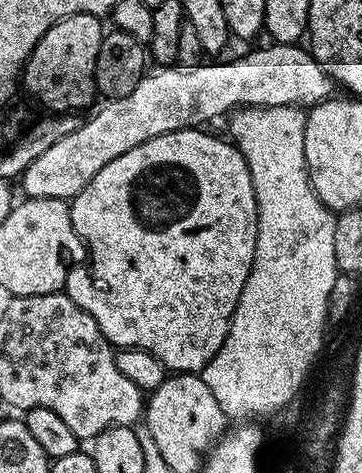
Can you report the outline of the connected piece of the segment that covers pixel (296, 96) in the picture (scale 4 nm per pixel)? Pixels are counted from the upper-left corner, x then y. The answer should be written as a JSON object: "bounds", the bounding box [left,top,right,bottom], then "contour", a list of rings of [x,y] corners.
{"bounds":[22,44,333,200],"contour":[[[267,44],[264,50],[253,50],[244,58],[239,58],[236,62],[219,62],[223,60],[215,60],[212,66],[208,64],[200,64],[197,66],[164,66],[162,68],[155,68],[144,73],[142,80],[137,84],[137,88],[133,88],[133,92],[129,92],[129,96],[121,96],[120,98],[113,98],[104,101],[103,107],[96,112],[92,118],[84,117],[79,123],[77,132],[69,132],[69,136],[64,136],[58,144],[53,144],[53,148],[49,148],[41,156],[37,156],[37,160],[33,160],[33,164],[29,164],[29,168],[25,168],[22,177],[27,181],[27,191],[25,191],[28,198],[66,198],[68,200],[76,198],[86,186],[93,180],[93,176],[97,176],[97,172],[101,172],[101,168],[105,168],[105,164],[113,164],[113,160],[117,160],[117,156],[125,156],[125,152],[133,152],[133,148],[137,148],[141,144],[145,144],[145,140],[153,140],[157,136],[165,136],[169,132],[177,132],[178,130],[193,130],[196,128],[206,127],[206,122],[211,122],[214,118],[222,119],[234,107],[245,106],[259,106],[266,108],[268,106],[301,106],[310,108],[316,106],[318,102],[324,102],[327,98],[332,97],[333,83],[331,77],[319,67],[317,59],[312,58],[306,49],[302,50],[302,45],[299,44]]]}

